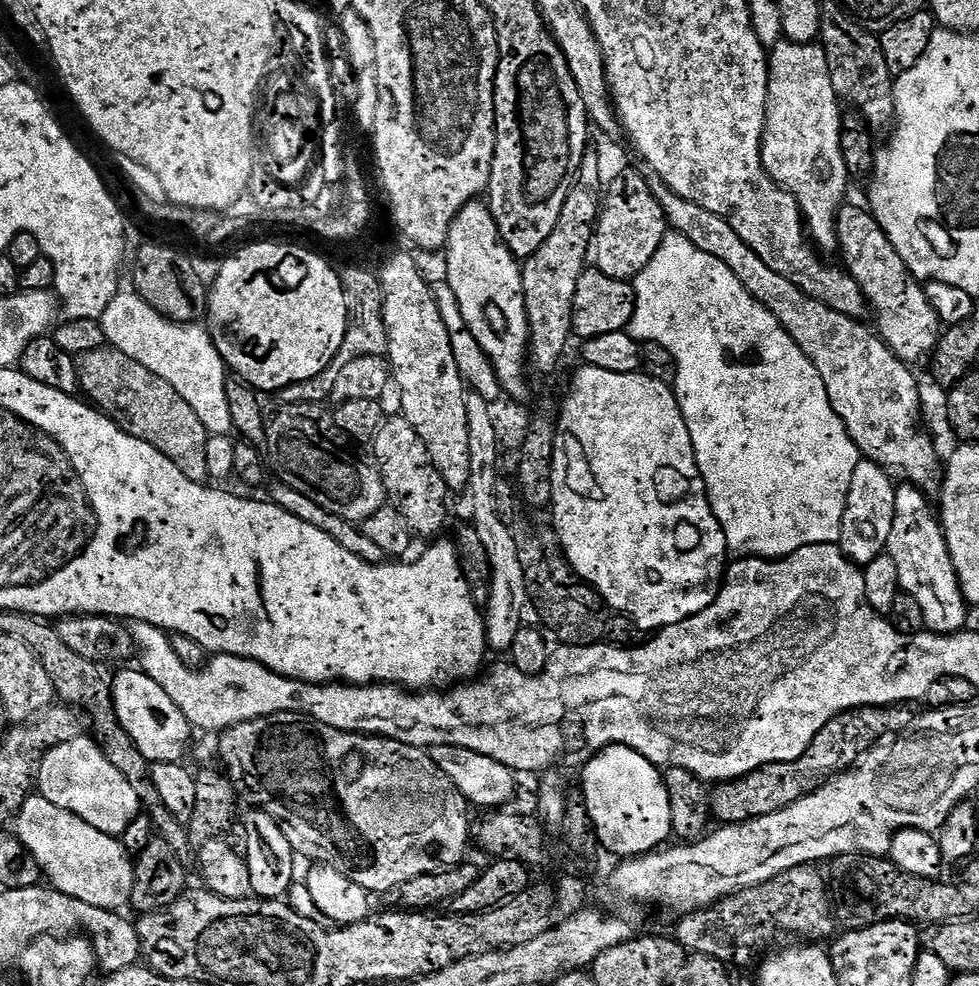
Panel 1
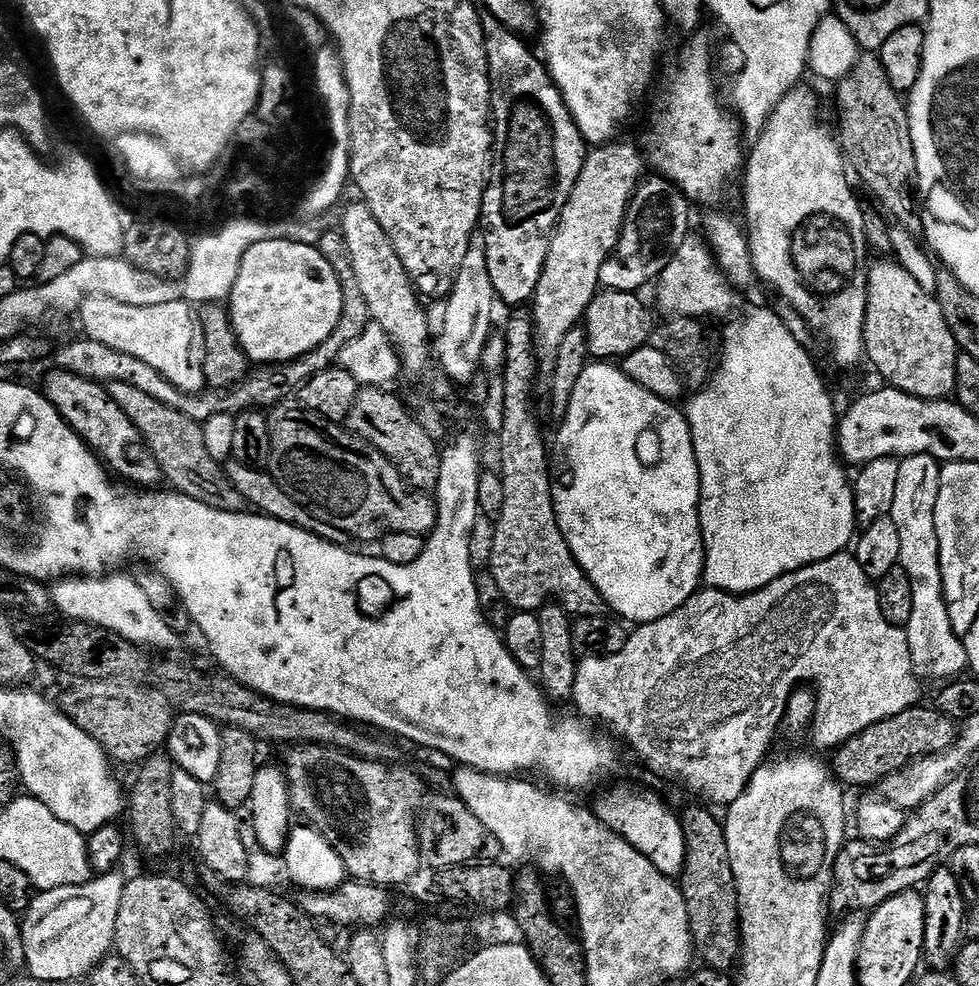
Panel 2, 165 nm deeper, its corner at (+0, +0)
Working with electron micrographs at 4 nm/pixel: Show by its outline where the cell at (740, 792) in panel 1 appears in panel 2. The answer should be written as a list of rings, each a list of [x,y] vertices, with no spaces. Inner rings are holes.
[[[913,706],[894,718],[886,718],[835,749],[833,756],[836,757],[830,760],[830,768],[841,785],[879,785],[909,764],[953,747],[958,739],[957,721],[946,718],[946,714],[936,711],[935,707],[920,707]]]

